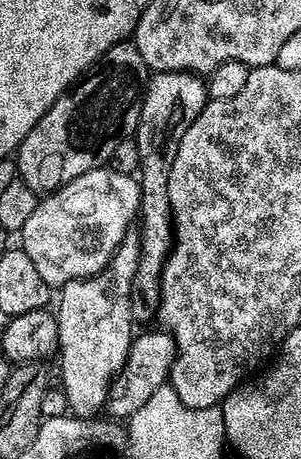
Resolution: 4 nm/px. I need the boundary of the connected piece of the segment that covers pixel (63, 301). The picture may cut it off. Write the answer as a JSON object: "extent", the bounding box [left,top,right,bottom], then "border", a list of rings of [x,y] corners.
{"extent":[56,230,140,418],"border":[[[134,230],[126,232],[104,270],[100,270],[87,280],[73,280],[63,284],[59,291],[62,293],[59,296],[57,293],[56,356],[62,368],[61,389],[68,398],[70,412],[75,416],[94,418],[105,409],[110,384],[118,379],[118,374],[128,358],[132,339],[131,288],[140,252],[139,233]]]}

